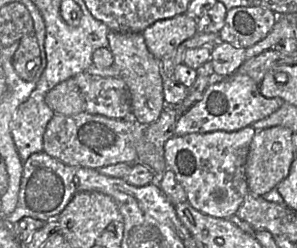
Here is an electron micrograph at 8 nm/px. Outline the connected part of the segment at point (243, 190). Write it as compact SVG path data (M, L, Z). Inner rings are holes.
M247 126L234 132L174 136L165 143L166 166L182 184L190 205L215 218L229 219L237 213L249 193L246 163L255 133L252 126Z

